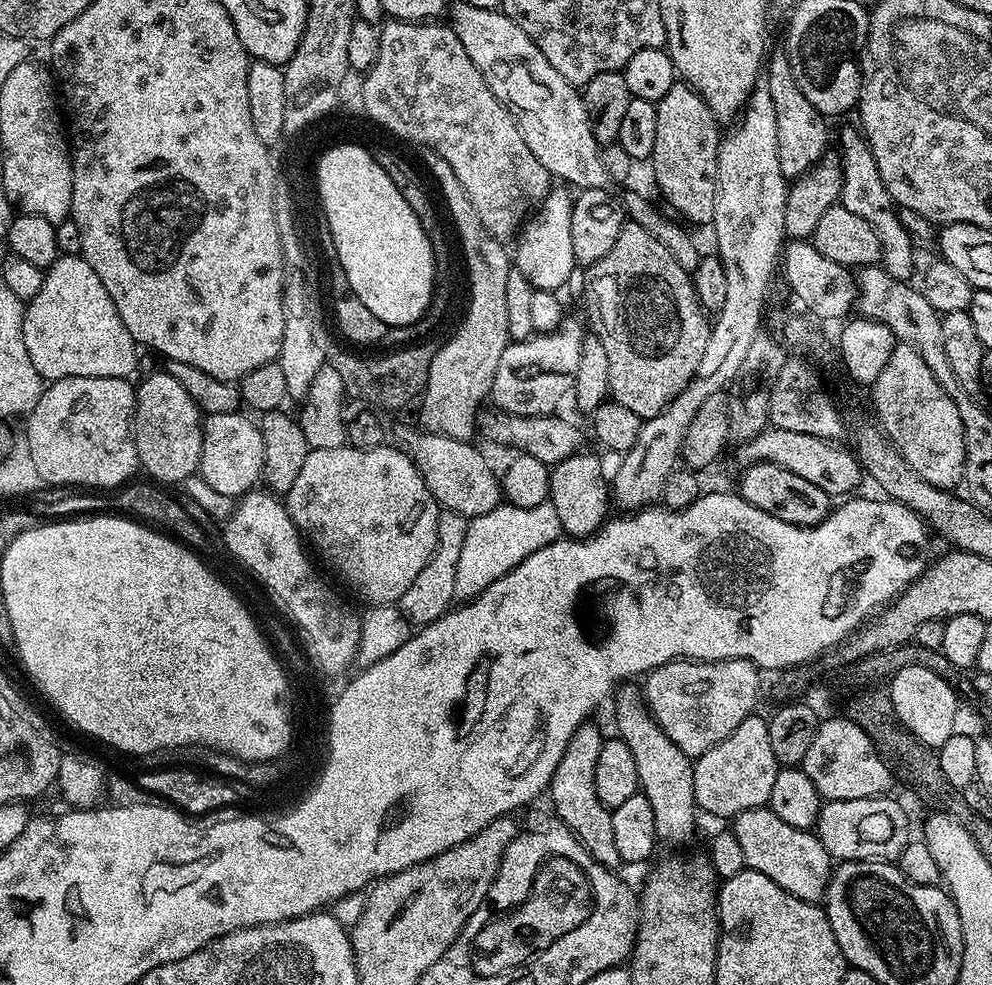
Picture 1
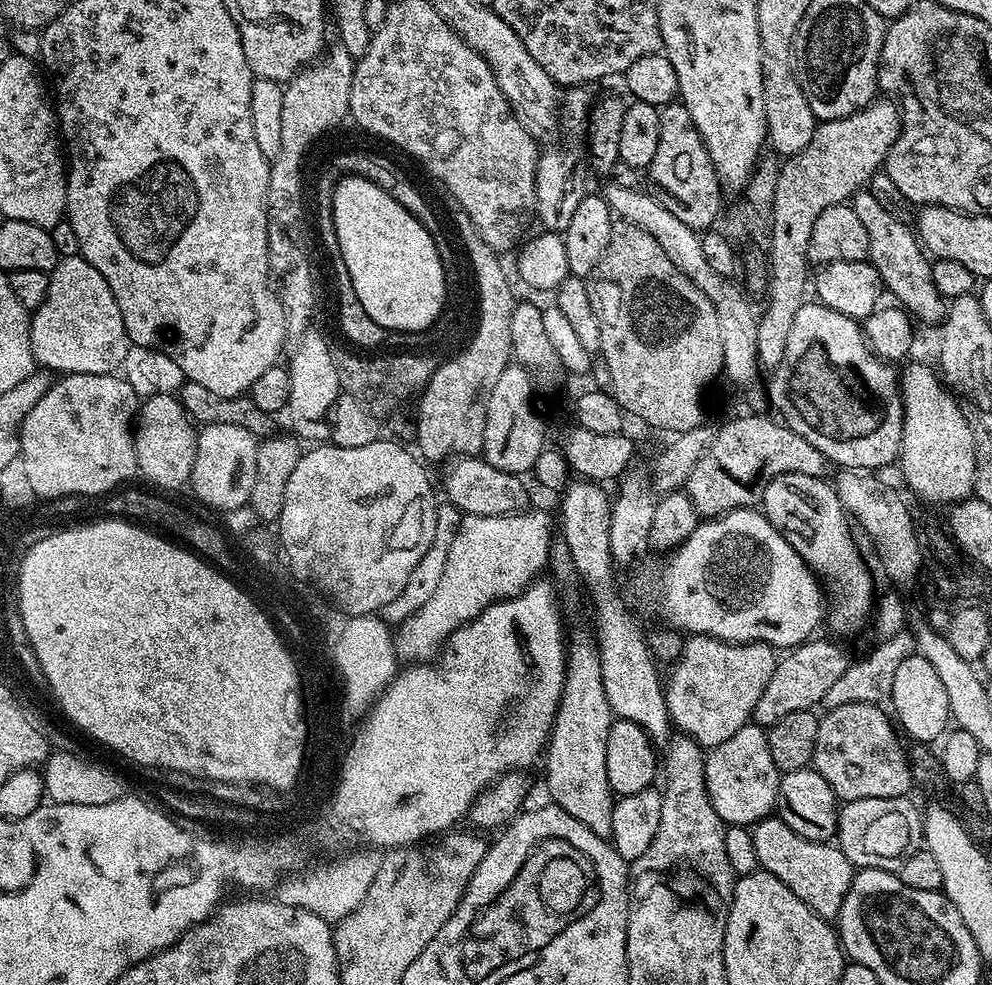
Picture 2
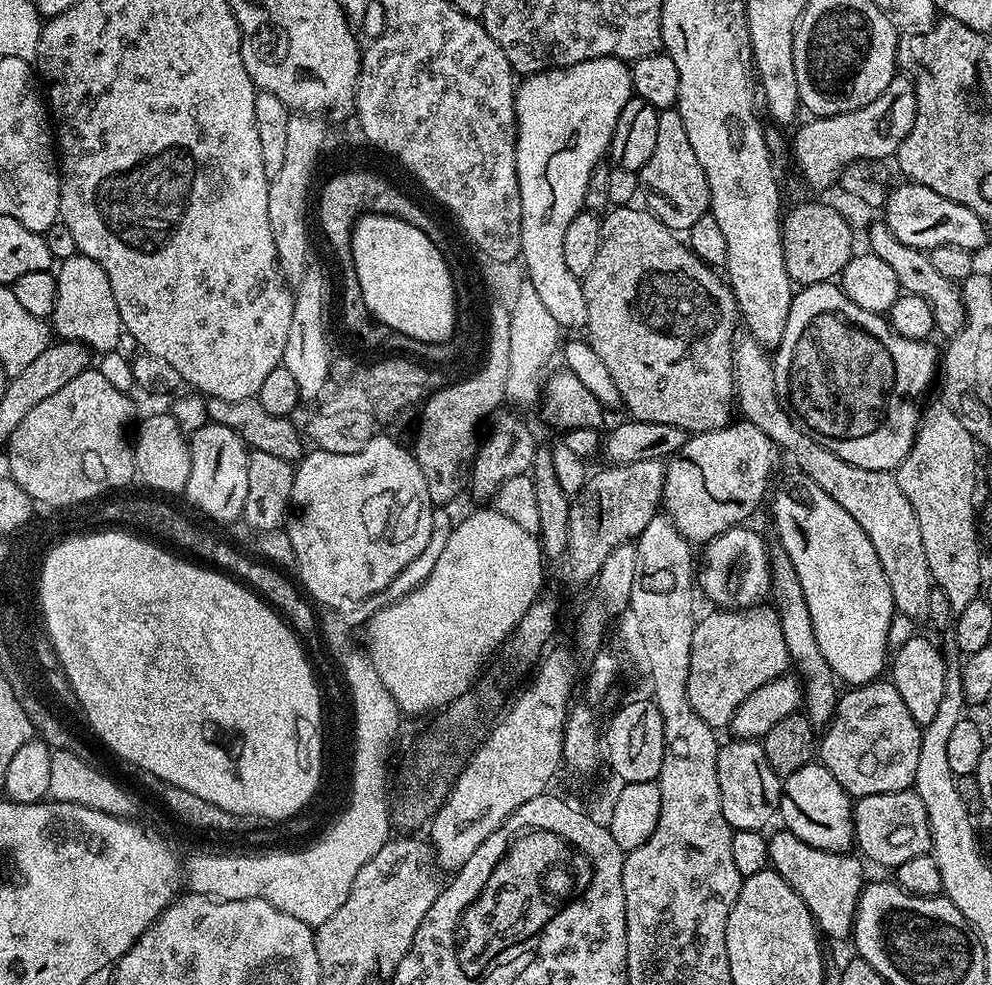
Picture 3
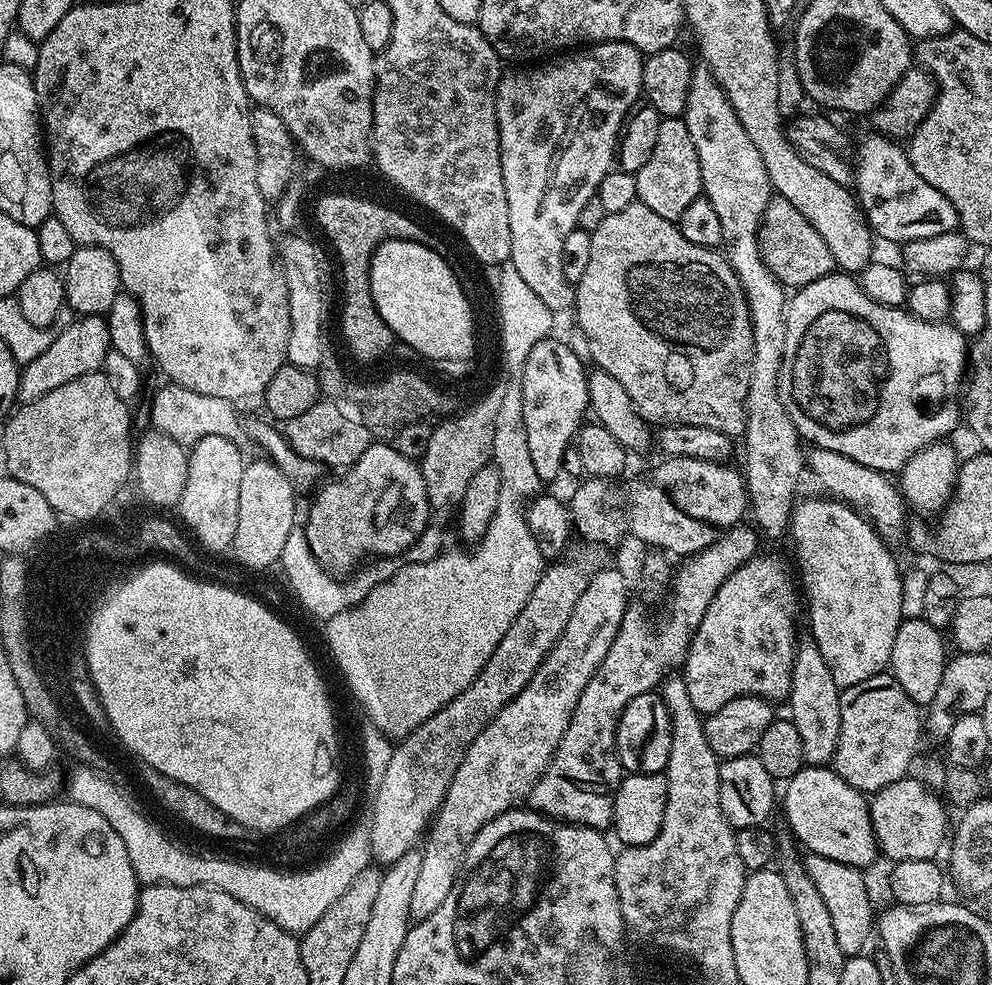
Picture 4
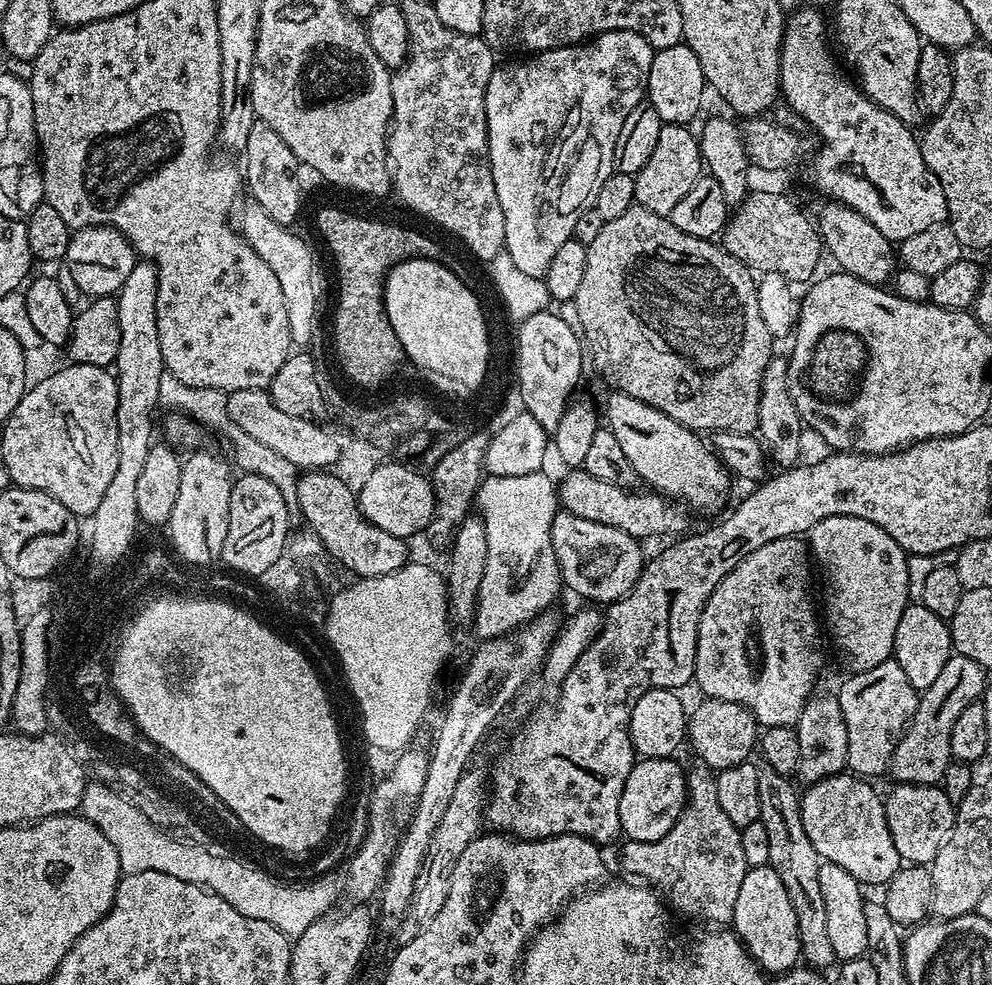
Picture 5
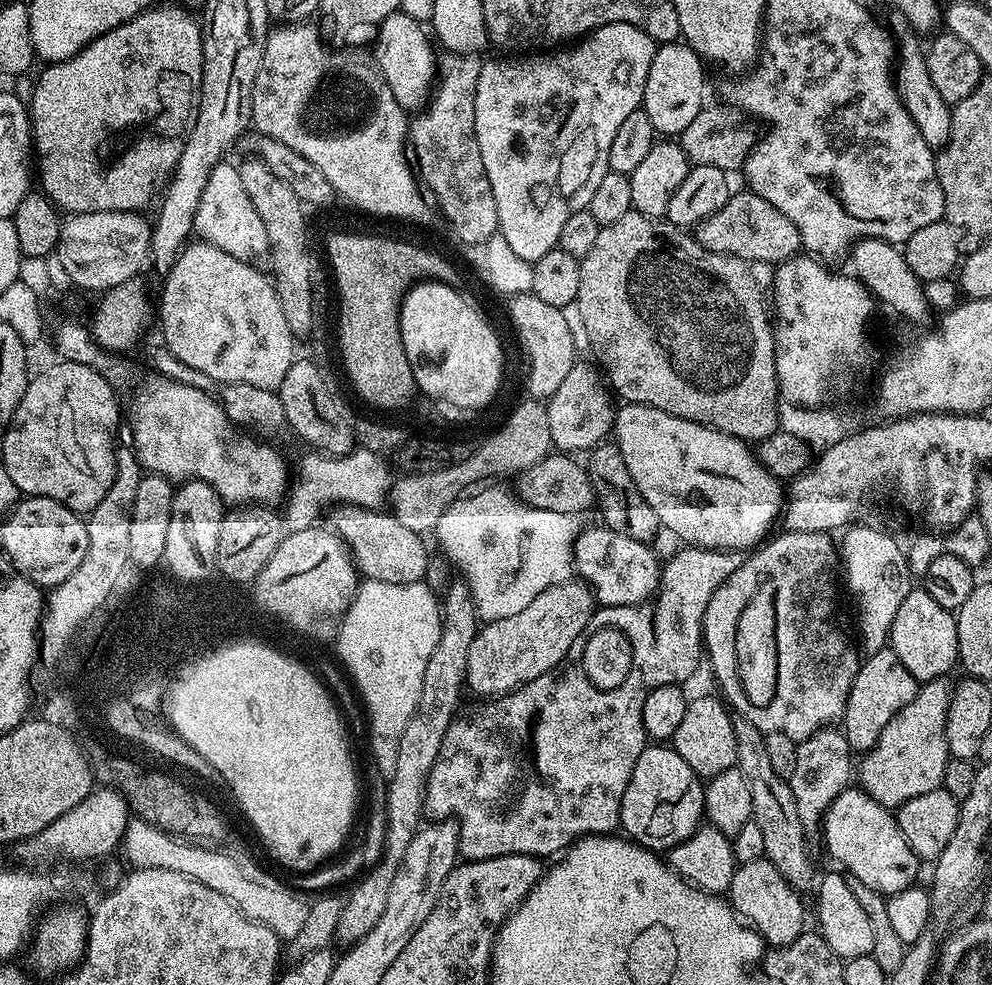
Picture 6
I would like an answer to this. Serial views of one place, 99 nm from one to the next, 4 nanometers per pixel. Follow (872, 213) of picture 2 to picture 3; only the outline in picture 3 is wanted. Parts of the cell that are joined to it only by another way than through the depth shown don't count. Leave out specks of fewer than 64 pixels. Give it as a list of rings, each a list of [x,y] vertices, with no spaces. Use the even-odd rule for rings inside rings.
[[[877,222],[868,228],[868,246],[867,251],[878,258],[882,258],[894,270],[894,275],[898,278],[901,289],[904,292],[914,294],[918,298],[926,298],[933,314],[934,329],[937,333],[941,332],[944,338],[951,338],[958,332],[964,324],[964,303],[960,293],[960,284],[950,278],[942,278],[938,270],[930,263],[928,252],[906,246],[894,238],[887,224]]]

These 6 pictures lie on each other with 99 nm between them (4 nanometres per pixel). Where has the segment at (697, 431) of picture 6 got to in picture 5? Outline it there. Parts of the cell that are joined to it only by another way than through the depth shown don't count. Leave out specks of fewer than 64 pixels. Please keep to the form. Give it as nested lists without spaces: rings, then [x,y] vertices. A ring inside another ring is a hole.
[[[613,391],[611,395],[608,405],[602,408],[602,416],[605,421],[608,419],[607,431],[611,432],[614,443],[622,446],[622,454],[626,454],[630,466],[634,466],[637,477],[644,479],[649,489],[679,502],[693,513],[701,512],[704,516],[723,513],[730,473],[711,447],[705,441],[703,444],[693,429],[674,422],[674,418],[662,414],[662,410],[621,392]]]

